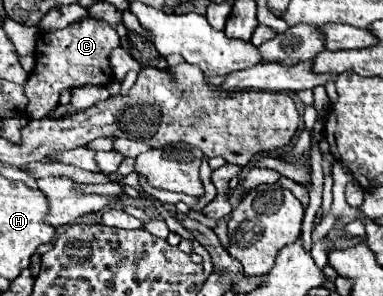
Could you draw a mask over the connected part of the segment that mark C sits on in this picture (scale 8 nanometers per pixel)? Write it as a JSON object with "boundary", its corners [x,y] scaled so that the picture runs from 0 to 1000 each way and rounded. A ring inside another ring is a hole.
{"boundary":[[[217,61],[191,74],[164,101],[112,108],[102,101],[91,196],[97,223],[65,284],[65,324],[76,331],[70,392],[117,399],[149,351],[164,304],[191,304],[211,291],[279,291],[295,270],[295,236],[285,216],[285,182],[316,155],[311,115],[274,68]]]}

